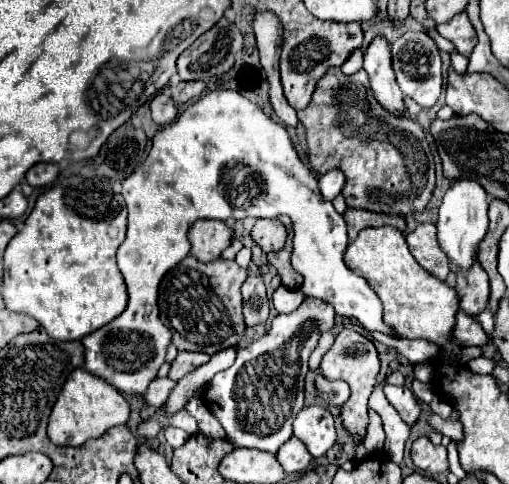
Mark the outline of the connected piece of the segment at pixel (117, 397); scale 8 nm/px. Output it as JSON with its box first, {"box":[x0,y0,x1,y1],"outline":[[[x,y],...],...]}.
{"box":[47,368,129,446],"outline":[[[77,368],[65,382],[53,412],[49,416],[47,434],[55,444],[81,446],[91,438],[103,436],[109,428],[125,424],[129,420],[129,404],[125,396],[103,378],[89,374],[85,368]]]}

